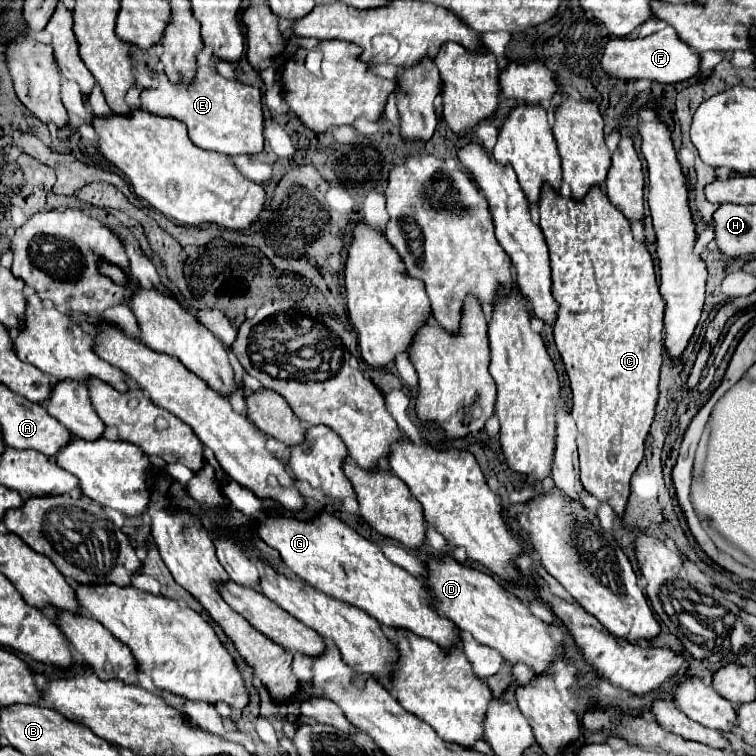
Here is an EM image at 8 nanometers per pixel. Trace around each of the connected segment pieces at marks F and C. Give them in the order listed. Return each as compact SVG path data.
M667 27L663 31L657 31L645 39L629 39L619 37L611 39L605 47L605 53L601 57L601 69L615 79L651 79L659 83L679 83L685 79L691 79L699 71L701 57L691 51L675 33L673 27Z
M543 183L539 215L539 227L551 255L553 297L559 303L553 327L555 345L565 363L573 391L571 415L577 425L581 483L593 497L607 501L613 511L621 515L629 497L629 479L643 459L645 437L655 417L659 369L663 363L665 301L655 279L653 257L647 249L647 241L635 239L631 223L611 205L601 185L593 185L583 199L573 199L563 197L557 189Z

